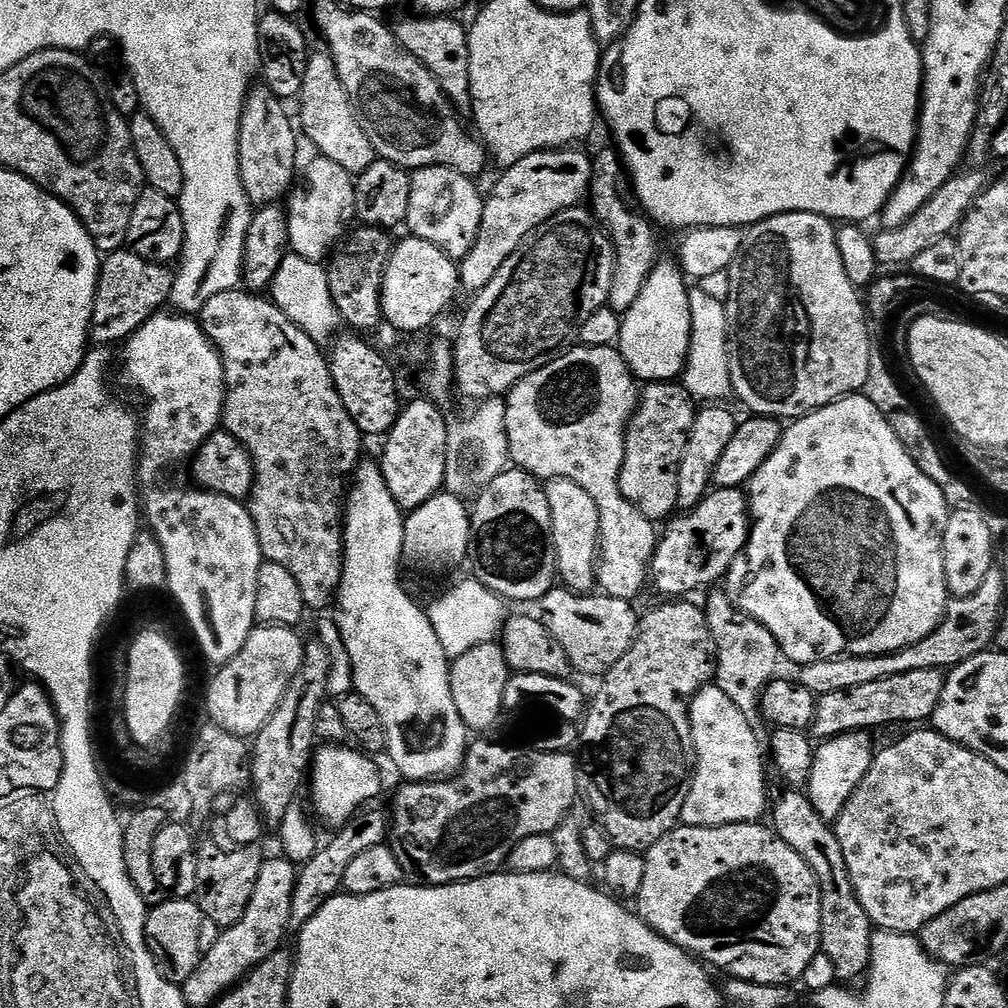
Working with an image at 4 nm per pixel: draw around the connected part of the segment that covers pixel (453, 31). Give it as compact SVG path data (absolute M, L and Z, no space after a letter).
M411 14L405 20L394 24L398 42L407 52L414 54L434 74L438 86L450 98L461 117L472 115L472 95L470 94L470 42L468 28L460 25L456 18L446 16L422 16Z

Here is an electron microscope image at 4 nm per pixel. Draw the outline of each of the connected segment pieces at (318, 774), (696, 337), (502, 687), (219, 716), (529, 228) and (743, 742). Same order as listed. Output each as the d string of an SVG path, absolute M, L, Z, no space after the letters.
M317 747L310 765L311 807L314 809L319 823L321 825L323 825L322 823L329 824L332 830L343 828L357 812L365 806L371 805L375 801L372 799L380 792L380 772L376 769L375 762L372 761L375 759L355 747L352 747L353 749L348 747Z
M696 286L688 293L690 298L690 350L684 363L682 383L684 389L697 402L728 402L733 399L728 357L728 310L720 300L704 286Z
M499 643L483 644L482 646L474 646L474 650L466 650L466 654L455 657L450 664L450 690L454 694L454 706L458 706L458 714L462 714L462 722L473 733L484 734L487 728L492 728L499 718L500 712L505 711L504 695L506 694L506 686L510 679L510 669L506 658L504 657L504 649Z
M277 624L253 628L243 650L223 665L208 684L211 723L245 738L255 737L262 726L266 726L304 661L306 640L298 633L296 628L283 628Z
M569 146L535 152L499 173L500 181L493 186L492 193L487 193L484 202L478 238L470 254L466 254L458 264L460 286L465 293L475 294L490 286L490 278L498 274L502 262L506 262L506 258L510 258L516 247L538 226L562 210L585 203L592 181L593 157L580 150L579 147Z
M715 686L697 692L688 713L696 747L696 771L682 806L680 824L686 828L713 828L759 821L769 807L770 796L768 800L768 788L764 785L766 752L760 749L761 737L752 729L752 723Z

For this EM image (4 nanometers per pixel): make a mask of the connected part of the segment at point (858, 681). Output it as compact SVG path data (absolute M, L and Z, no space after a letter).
M993 566L990 574L986 574L986 582L978 586L975 594L949 599L944 620L922 642L881 656L835 656L829 660L805 664L797 671L800 673L795 673L794 679L819 698L838 690L854 690L854 686L866 686L869 682L882 682L882 678L906 674L910 670L951 670L978 653L991 649L996 631L1000 629L1000 621L1005 616L1004 576L999 567Z

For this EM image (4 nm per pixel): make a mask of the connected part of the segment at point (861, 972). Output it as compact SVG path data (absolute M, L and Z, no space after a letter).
M800 790L784 791L788 792L782 793L777 800L775 797L774 803L771 805L772 820L770 819L770 824L782 838L782 842L786 842L786 846L790 846L790 850L797 852L807 862L818 882L820 905L822 906L822 930L820 931L822 953L833 962L837 981L852 982L848 980L856 980L859 976L861 979L867 973L868 965L872 963L874 925L866 914L866 910L862 910L862 902L858 902L858 894L850 882L850 874L846 870L846 857L842 854L842 842L838 842L835 827L829 821L824 820L822 814L818 814L818 810L814 810L811 796Z

